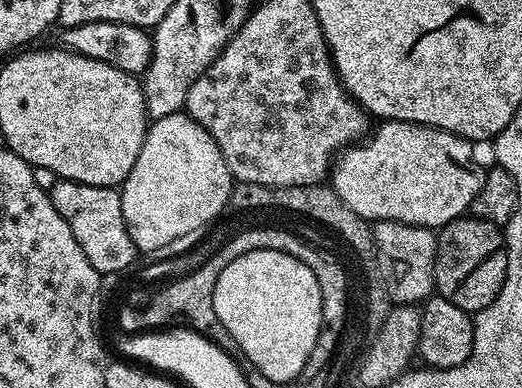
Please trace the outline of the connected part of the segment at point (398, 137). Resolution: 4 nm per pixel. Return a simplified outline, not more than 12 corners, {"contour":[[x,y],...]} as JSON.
{"contour":[[383,120],[329,185],[372,223],[442,228],[481,192],[476,147]]}

